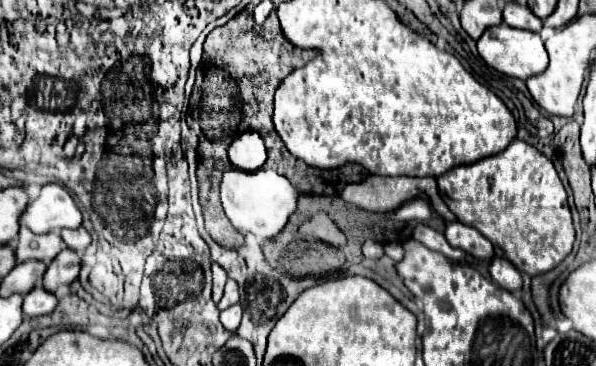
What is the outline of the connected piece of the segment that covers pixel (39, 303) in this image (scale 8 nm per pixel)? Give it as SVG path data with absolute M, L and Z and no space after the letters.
M37 285L33 291L29 291L23 297L23 313L27 317L39 317L39 315L47 315L55 309L57 305L57 297L49 291L45 291L41 285Z

